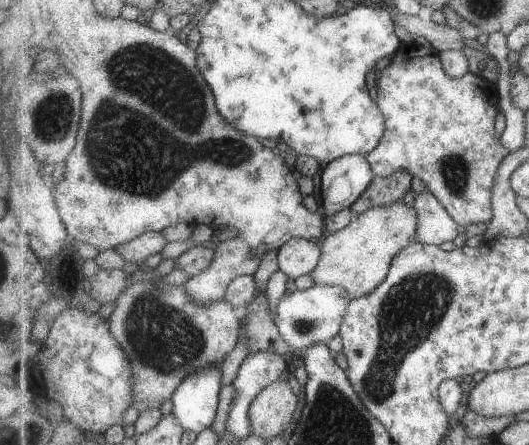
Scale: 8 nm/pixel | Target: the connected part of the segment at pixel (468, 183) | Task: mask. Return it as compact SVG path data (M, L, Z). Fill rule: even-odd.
M413 42L403 44L392 58L390 64L388 64L378 74L378 89L377 89L377 103L381 108L381 111L386 117L386 132L382 137L381 143L374 149L368 156L370 166L372 167L375 177L390 178L399 172L409 172L413 177L422 179L427 189L444 205L444 208L450 213L450 216L456 223L458 223L462 229L469 225L482 224L488 225L491 219L494 219L494 207L492 207L492 199L494 197L494 185L496 185L496 178L498 175L498 169L502 165L502 161L508 155L510 151L500 143L500 138L496 138L496 131L494 131L494 125L496 125L496 117L499 108L500 95L497 91L496 83L484 79L484 77L478 77L474 73L468 73L462 78L452 78L448 76L445 71L443 62L441 61L440 51L435 48L428 49L428 47L419 47Z

